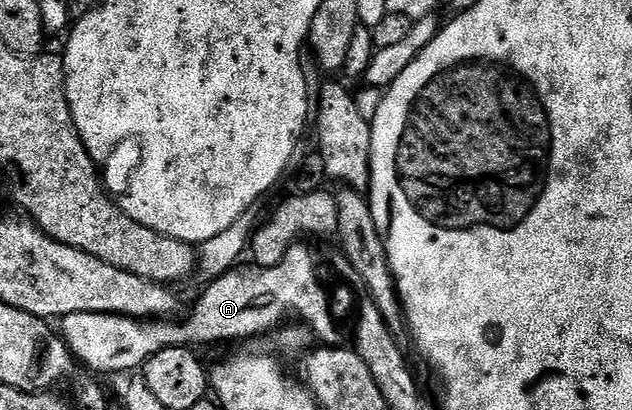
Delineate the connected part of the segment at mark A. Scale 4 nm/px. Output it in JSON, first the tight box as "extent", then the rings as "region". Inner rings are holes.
{"extent":[60,241,338,375],"region":[[[302,241],[294,243],[276,265],[239,265],[219,279],[209,280],[183,323],[170,323],[174,321],[165,318],[133,319],[108,313],[72,313],[62,316],[60,334],[66,340],[71,356],[81,366],[83,363],[102,375],[137,372],[149,359],[156,357],[160,349],[198,345],[194,343],[226,343],[229,339],[250,339],[253,335],[274,333],[289,320],[286,319],[289,315],[294,314],[302,318],[299,320],[317,338],[319,335],[323,339],[323,344],[337,344],[338,327],[330,312],[330,299],[326,296],[325,285],[318,280],[320,263],[314,260],[306,245]]]}

